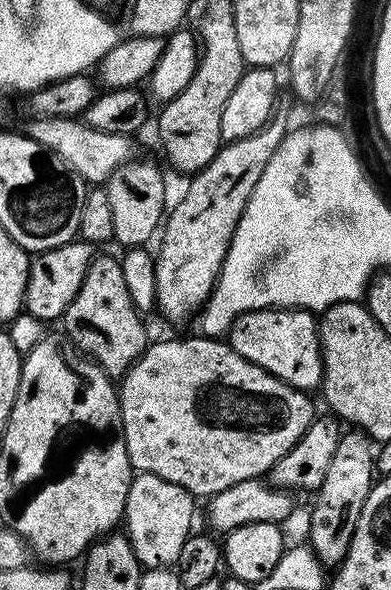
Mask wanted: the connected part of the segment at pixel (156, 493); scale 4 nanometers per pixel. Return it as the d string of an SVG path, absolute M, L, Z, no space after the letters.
M148 472L132 475L122 523L127 524L125 535L131 540L133 554L137 554L144 569L175 565L181 546L185 546L187 537L193 532L191 519L195 516L194 503L196 501L191 492L177 486L177 482L165 482L165 478L157 478L157 474Z

